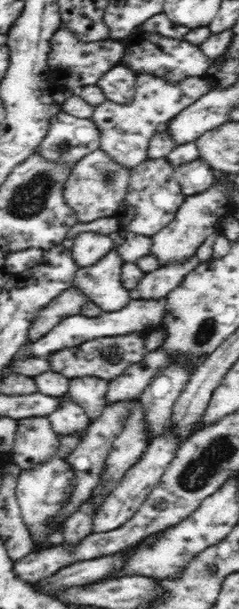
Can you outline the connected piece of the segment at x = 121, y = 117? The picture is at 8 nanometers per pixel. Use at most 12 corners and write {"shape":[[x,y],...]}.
{"shape":[[137,75],[131,104],[91,119],[100,148],[129,169],[155,130],[210,90],[202,77]]}

